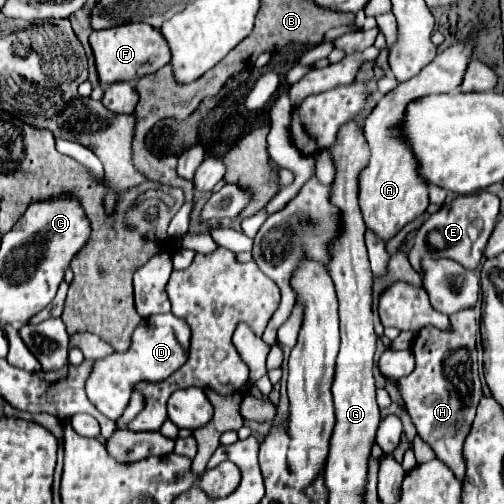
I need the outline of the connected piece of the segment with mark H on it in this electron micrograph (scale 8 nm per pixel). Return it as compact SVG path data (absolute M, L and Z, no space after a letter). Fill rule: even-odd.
M473 310L455 312L449 320L449 330L439 330L433 326L425 326L419 330L411 346L417 360L415 370L409 376L399 378L397 388L419 438L433 448L435 456L447 468L451 468L459 482L465 482L467 468L463 458L463 442L471 432L475 410L479 406L479 400L483 398L475 348L479 324Z

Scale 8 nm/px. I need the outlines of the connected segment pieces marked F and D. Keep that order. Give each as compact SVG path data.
M141 22L91 32L89 44L95 56L101 86L109 86L113 82L137 82L139 78L157 72L169 62L169 46L165 44L165 38L159 34L159 30Z
M171 312L143 318L131 334L131 346L127 352L93 360L91 374L85 382L85 390L91 404L107 418L117 420L131 398L133 384L137 384L139 380L149 382L165 380L181 364L185 364L187 348L189 348L189 326L185 324L185 320L173 316Z

